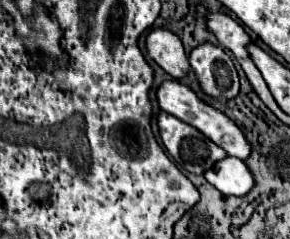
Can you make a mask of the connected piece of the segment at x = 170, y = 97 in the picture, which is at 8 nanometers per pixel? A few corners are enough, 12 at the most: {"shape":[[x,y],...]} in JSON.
{"shape":[[167,80],[157,88],[163,112],[203,132],[239,160],[251,146],[233,120]]}

